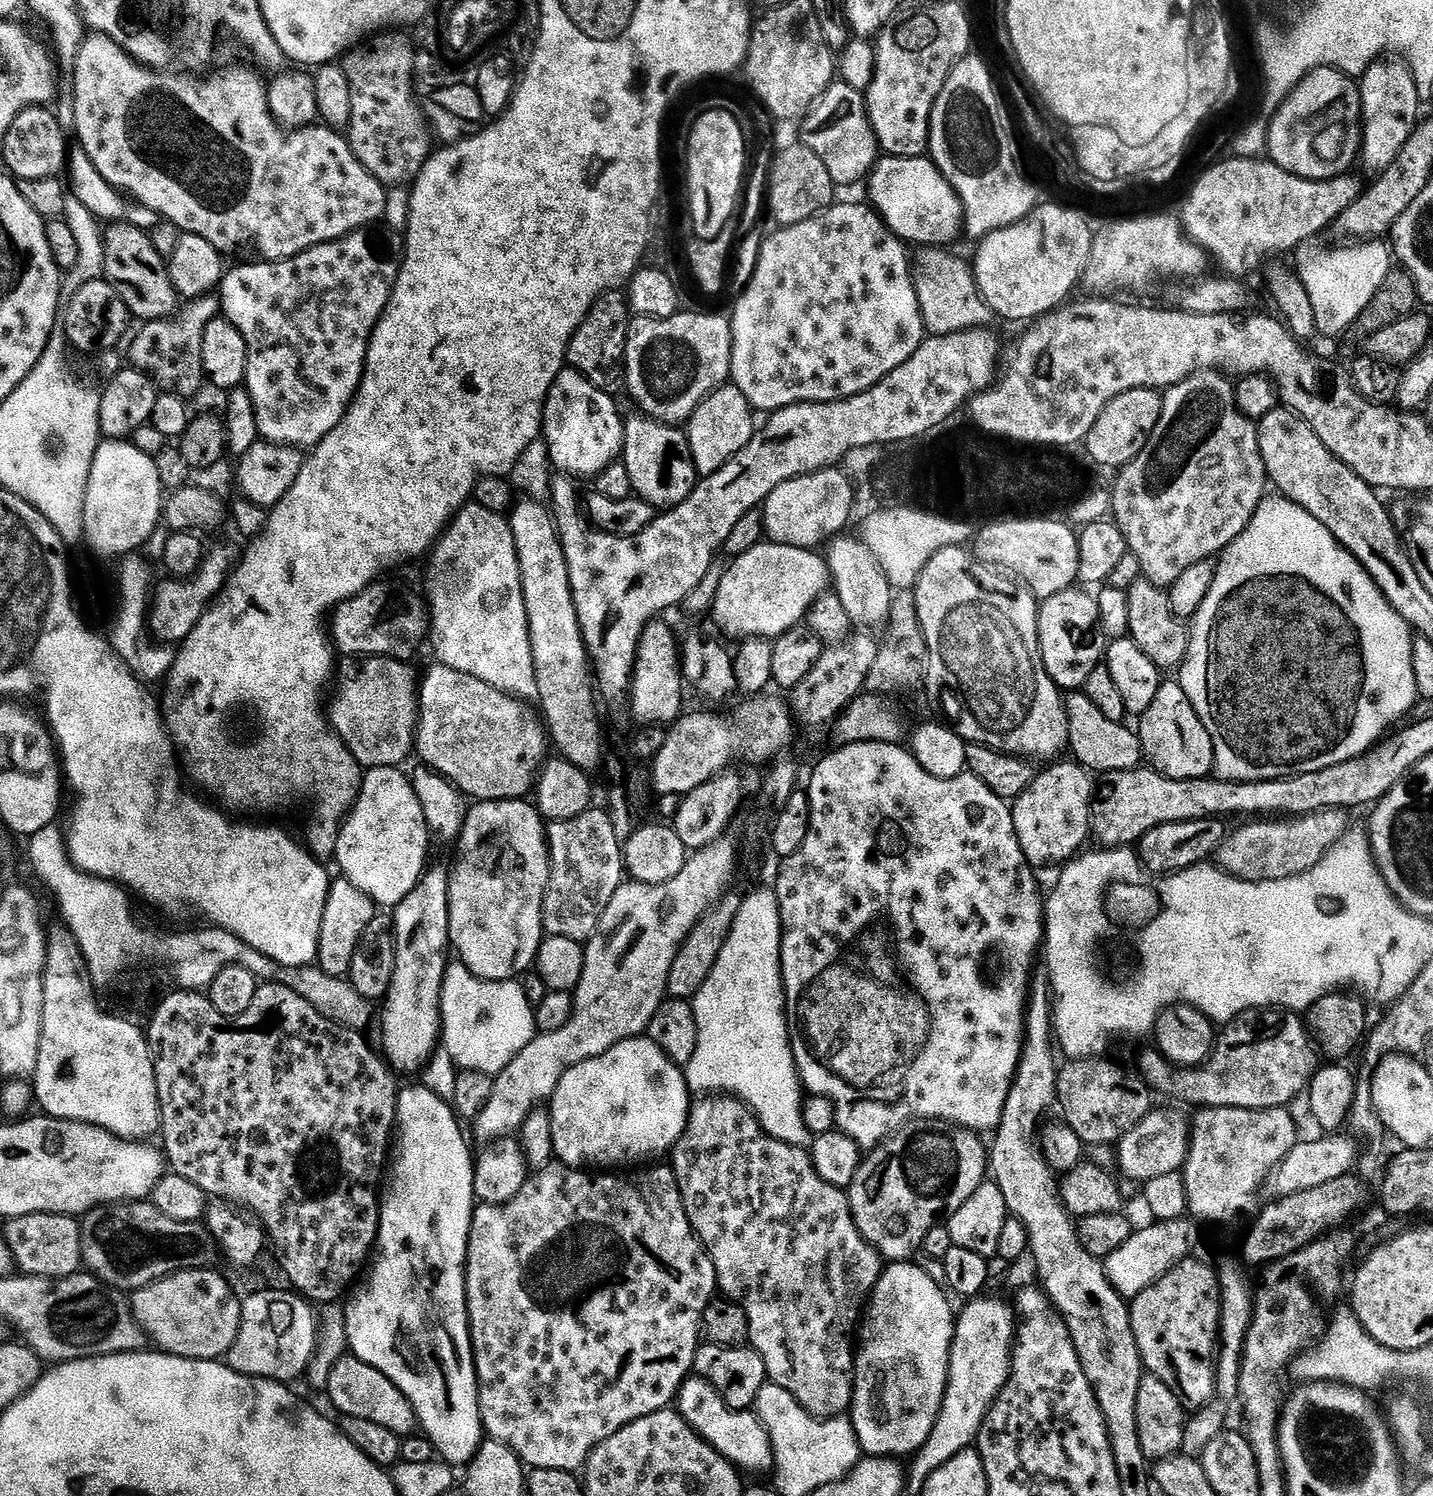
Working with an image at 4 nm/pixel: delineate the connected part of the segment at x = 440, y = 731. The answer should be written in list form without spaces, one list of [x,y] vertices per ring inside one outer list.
[[[437,662],[433,663],[432,666],[433,668],[425,676],[422,676],[418,684],[419,709],[418,719],[415,724],[414,752],[416,756],[420,755],[420,760],[424,763],[421,765],[427,766],[431,771],[440,773],[445,780],[451,780],[465,797],[471,798],[473,796],[471,799],[476,802],[482,800],[518,800],[527,797],[533,791],[537,777],[546,763],[546,757],[549,755],[549,753],[547,754],[548,748],[550,750],[549,733],[546,731],[541,717],[535,712],[536,717],[523,704],[523,699],[508,696],[502,690],[496,690],[494,686],[487,685],[486,682],[479,681],[478,678],[474,678],[470,674],[459,673],[458,670],[447,668],[446,665]]]

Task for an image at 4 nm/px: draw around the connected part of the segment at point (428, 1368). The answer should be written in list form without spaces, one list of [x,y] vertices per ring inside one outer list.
[[[417,1084],[399,1091],[394,1147],[390,1152],[386,1187],[380,1198],[380,1229],[376,1235],[374,1259],[367,1269],[368,1277],[366,1272],[351,1289],[347,1297],[348,1308],[343,1309],[351,1355],[386,1374],[386,1378],[406,1394],[416,1411],[419,1427],[422,1432],[424,1428],[429,1442],[441,1457],[436,1456],[448,1466],[469,1465],[486,1438],[484,1425],[480,1423],[480,1391],[476,1386],[476,1363],[472,1361],[472,1335],[468,1333],[468,1299],[464,1285],[468,1231],[476,1195],[476,1169],[474,1152],[468,1149],[460,1125],[454,1108],[425,1085]]]

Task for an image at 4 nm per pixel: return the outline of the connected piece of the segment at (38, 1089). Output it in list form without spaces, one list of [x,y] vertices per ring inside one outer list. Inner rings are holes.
[[[61,926],[53,932],[51,929],[46,937],[44,1021],[34,1073],[34,1100],[38,1108],[40,1104],[39,1111],[59,1120],[77,1120],[105,1128],[121,1139],[148,1138],[160,1127],[160,1106],[156,1101],[156,1079],[145,1033],[130,1021],[100,1009],[88,963],[69,927]]]

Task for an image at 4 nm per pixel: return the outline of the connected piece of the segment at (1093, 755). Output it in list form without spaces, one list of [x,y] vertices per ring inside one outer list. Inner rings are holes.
[[[1072,690],[1063,697],[1064,713],[1068,715],[1068,748],[1077,764],[1092,774],[1131,772],[1141,767],[1140,738],[1135,731],[1106,718],[1084,690]]]

